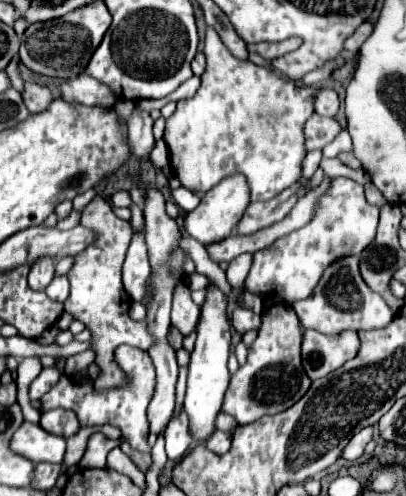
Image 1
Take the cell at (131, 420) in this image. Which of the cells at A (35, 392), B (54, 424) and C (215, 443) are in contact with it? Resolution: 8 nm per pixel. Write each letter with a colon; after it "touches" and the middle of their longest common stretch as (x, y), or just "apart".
A: touches (51, 388)
B: touches (65, 409)
C: apart

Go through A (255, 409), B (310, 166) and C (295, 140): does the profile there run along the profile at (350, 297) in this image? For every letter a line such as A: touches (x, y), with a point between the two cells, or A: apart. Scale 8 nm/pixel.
A: touches (297, 316)
B: apart
C: apart

